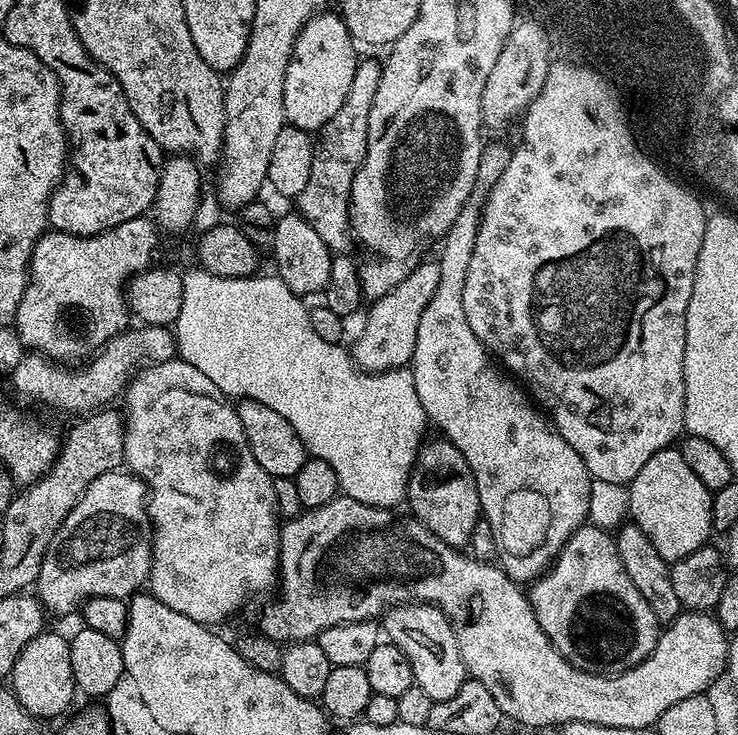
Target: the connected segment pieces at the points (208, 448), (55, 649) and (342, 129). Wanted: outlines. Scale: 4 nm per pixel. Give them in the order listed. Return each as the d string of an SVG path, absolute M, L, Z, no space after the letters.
M173 358L166 362L151 364L148 368L141 368L140 371L129 380L127 389L122 396L122 401L123 400L125 406L128 407L128 412L126 411L126 423L124 425L124 464L126 465L127 471L131 472L132 475L136 476L139 480L144 481L144 486L149 491L147 499L148 515L152 518L152 526L154 529L152 538L152 569L146 581L147 587L150 589L150 595L154 598L158 598L158 602L166 602L166 606L170 606L170 610L178 610L178 614L186 614L186 618L194 618L194 622L207 624L209 626L220 626L216 624L222 623L227 616L235 614L236 596L260 596L263 592L268 592L271 588L273 591L273 589L277 587L278 573L280 570L280 529L282 527L282 520L278 515L276 506L276 485L273 477L269 476L266 470L262 470L262 466L258 466L258 462L250 454L250 446L246 442L246 434L242 430L242 422L238 418L235 407L233 407L225 397L220 395L218 386L214 386L214 382L210 382L210 378L206 378L206 374L202 374L202 370L198 370L198 366L190 366L190 362L186 362L179 358Z
M45 630L26 642L22 654L18 654L12 667L10 691L16 701L34 718L62 715L71 706L72 699L78 696L74 670L70 666L69 637Z
M361 59L356 65L354 82L350 85L350 94L346 94L346 102L342 102L342 110L326 122L326 126L319 129L314 140L312 149L312 165L310 166L310 182L306 182L306 190L295 197L294 208L299 215L304 217L314 230L326 242L326 246L331 248L333 253L344 254L349 251L348 247L353 247L354 237L348 222L348 203L350 202L350 190L352 189L352 179L361 164L364 163L366 146L368 145L368 123L370 122L370 106L374 106L374 94L378 94L378 82L380 81L381 61Z

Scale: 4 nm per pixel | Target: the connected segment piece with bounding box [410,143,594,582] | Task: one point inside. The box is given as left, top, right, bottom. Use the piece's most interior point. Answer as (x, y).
(534, 489)

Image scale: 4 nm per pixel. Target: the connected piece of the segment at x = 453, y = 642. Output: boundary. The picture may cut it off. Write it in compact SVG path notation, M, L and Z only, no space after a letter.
M400 604L384 613L382 628L387 639L397 644L406 658L410 658L415 687L426 690L434 702L458 694L466 679L466 669L456 629L444 611L434 604Z

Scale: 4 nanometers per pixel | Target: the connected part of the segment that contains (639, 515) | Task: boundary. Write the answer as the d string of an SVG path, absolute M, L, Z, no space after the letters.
M679 447L663 448L627 485L628 516L654 542L658 554L669 562L675 562L694 554L694 550L709 543L712 530L712 493L690 470Z

